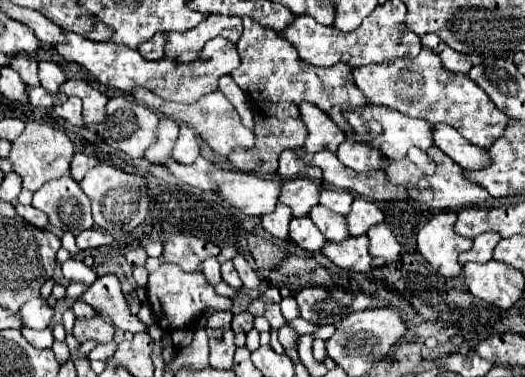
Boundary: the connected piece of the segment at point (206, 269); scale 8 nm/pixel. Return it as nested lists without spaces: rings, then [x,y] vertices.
[[[216,257],[206,259],[206,261],[200,265],[200,271],[204,273],[204,277],[208,279],[210,285],[216,285],[216,283],[222,281],[222,279],[220,279],[220,263],[216,261]]]

